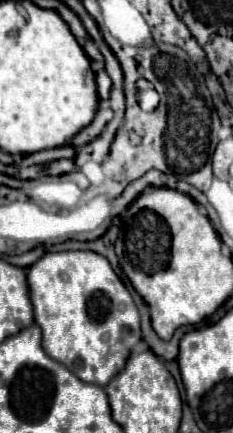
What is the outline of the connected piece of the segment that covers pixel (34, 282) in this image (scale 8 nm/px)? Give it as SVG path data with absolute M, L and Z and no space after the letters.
M91 250L49 252L29 266L27 284L35 322L41 326L43 332L43 350L53 360L67 366L83 382L97 386L105 386L117 372L123 370L127 356L131 354L131 346L141 340L139 310L105 256Z

